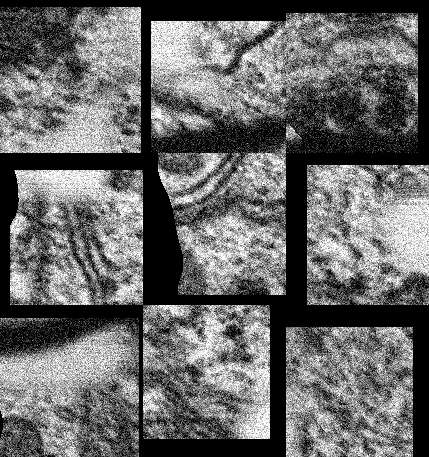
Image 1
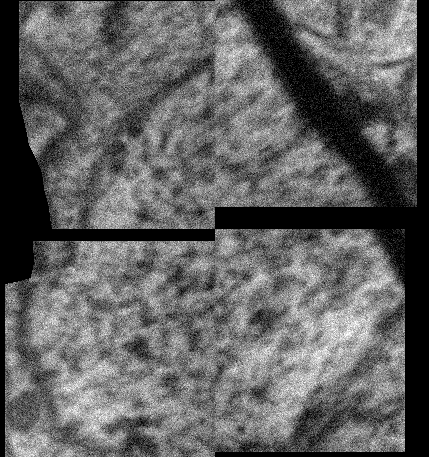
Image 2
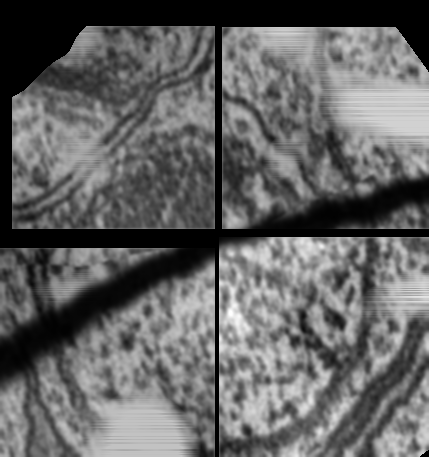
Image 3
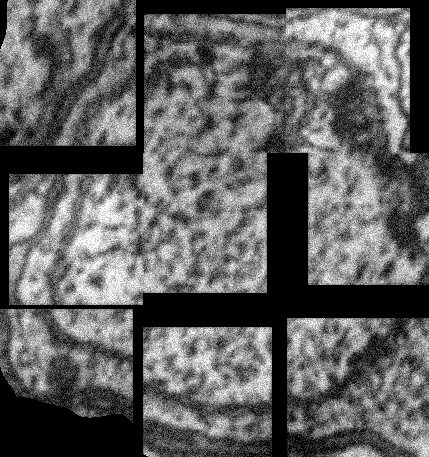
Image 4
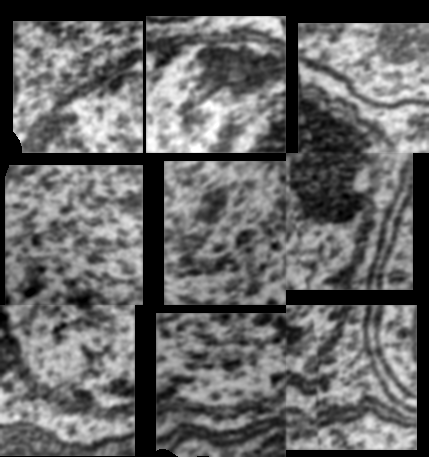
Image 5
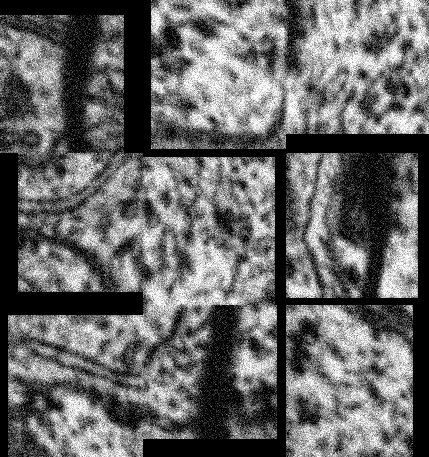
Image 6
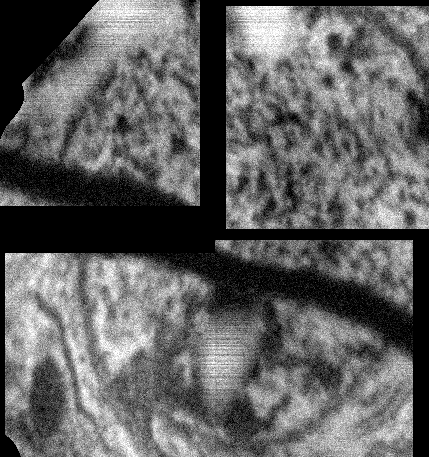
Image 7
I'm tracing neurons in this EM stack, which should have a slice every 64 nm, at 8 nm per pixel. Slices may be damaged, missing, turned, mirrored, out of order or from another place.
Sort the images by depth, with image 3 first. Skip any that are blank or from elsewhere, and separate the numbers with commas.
3, 4, 1, 5, 6, 2, 7

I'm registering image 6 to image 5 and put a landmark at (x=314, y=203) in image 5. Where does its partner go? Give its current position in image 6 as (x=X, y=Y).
(x=44, y=445)

